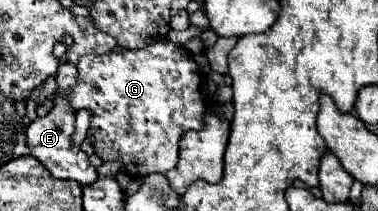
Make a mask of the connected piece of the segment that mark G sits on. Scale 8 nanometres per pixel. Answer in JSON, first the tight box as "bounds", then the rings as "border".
{"bounds":[65,39,205,179],"border":[[[165,39],[137,51],[81,57],[77,63],[77,93],[75,87],[71,87],[65,91],[65,97],[75,111],[91,111],[87,137],[91,139],[95,153],[103,161],[121,161],[123,173],[129,173],[133,179],[173,169],[179,157],[181,135],[189,129],[203,127],[205,103],[197,87],[197,63],[185,47],[177,47]]]}

